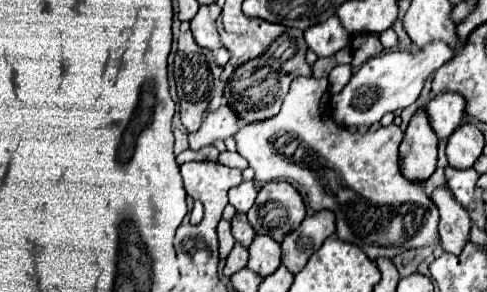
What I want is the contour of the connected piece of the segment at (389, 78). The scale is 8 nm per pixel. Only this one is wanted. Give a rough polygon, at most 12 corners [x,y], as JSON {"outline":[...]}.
{"outline":[[453,51],[381,53],[331,97],[341,127],[411,105]]}

